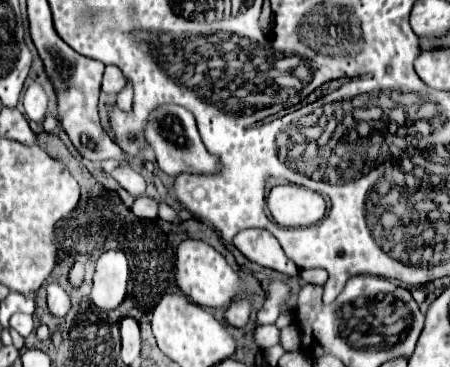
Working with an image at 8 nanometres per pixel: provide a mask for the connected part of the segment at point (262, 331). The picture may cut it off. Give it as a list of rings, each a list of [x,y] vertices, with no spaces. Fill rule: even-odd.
[[[258,326],[256,328],[256,342],[266,350],[274,344],[280,344],[280,328],[278,326]]]

